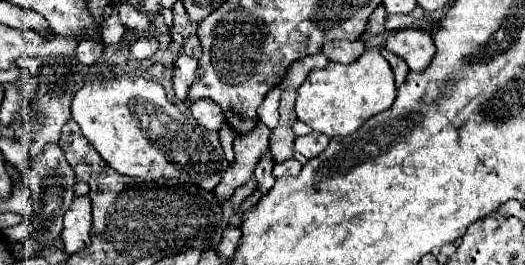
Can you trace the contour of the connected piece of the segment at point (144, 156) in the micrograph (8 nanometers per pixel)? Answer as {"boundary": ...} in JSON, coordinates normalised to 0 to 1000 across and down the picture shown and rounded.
{"boundary":[[[168,283],[160,321],[152,328],[135,385],[135,434],[152,472],[156,509],[179,547],[179,562],[194,585],[194,600],[232,660],[270,668],[282,683],[320,668],[320,675],[339,675],[347,691],[373,691],[385,713],[408,713],[419,691],[427,638],[434,638],[434,608],[419,555],[415,509],[385,479],[362,434],[362,419],[350,426],[335,396],[328,396],[316,374],[312,328],[286,298],[263,283],[236,283],[217,298]]]}

